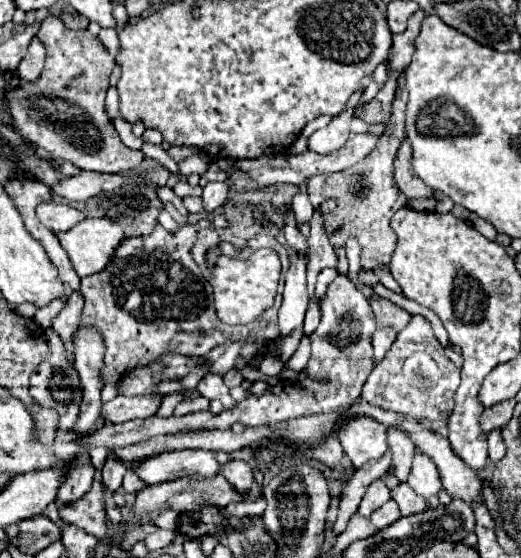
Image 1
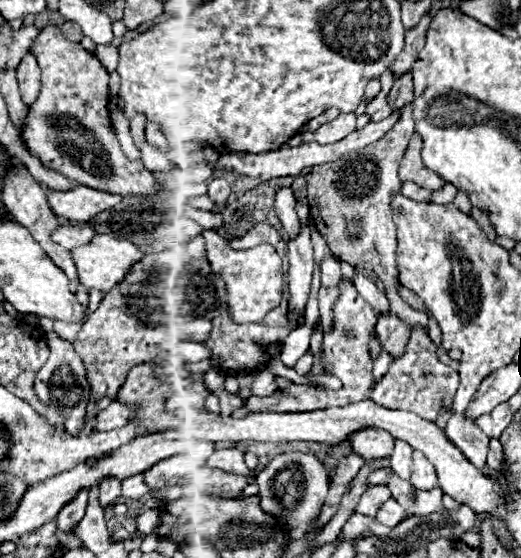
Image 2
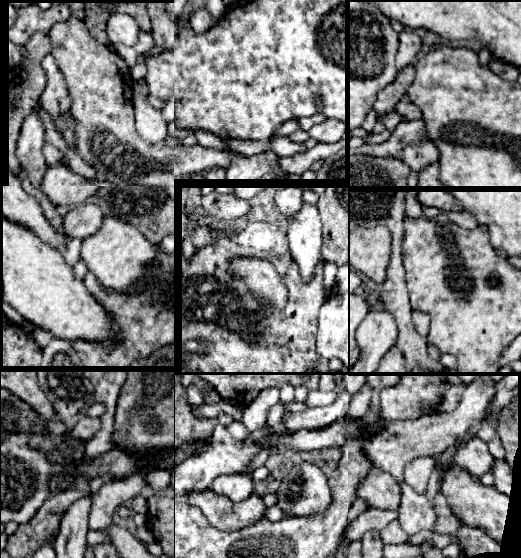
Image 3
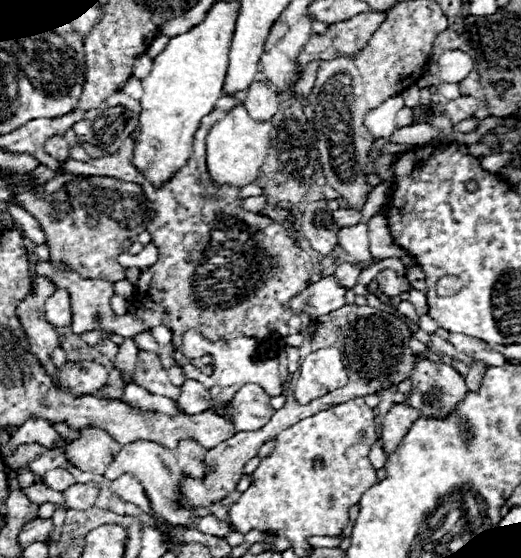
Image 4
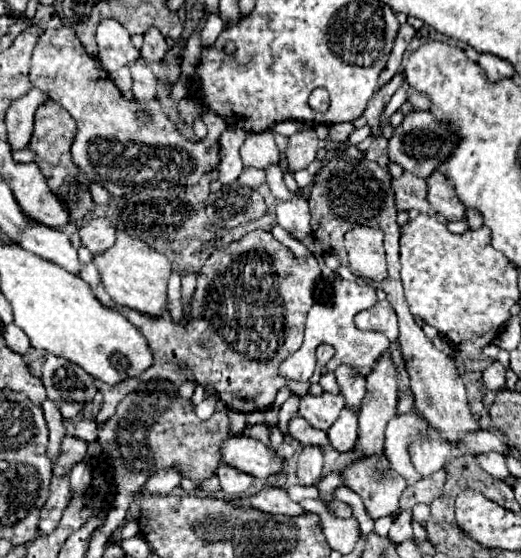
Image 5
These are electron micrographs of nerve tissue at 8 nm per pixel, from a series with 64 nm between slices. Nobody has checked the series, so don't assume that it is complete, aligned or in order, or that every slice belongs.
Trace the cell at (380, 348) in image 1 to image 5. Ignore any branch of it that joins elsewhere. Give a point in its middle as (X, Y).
(343, 436)

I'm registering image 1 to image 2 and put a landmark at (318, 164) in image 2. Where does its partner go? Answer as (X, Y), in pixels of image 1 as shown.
(318, 174)

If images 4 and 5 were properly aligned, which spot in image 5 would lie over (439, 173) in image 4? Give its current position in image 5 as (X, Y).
(209, 74)

